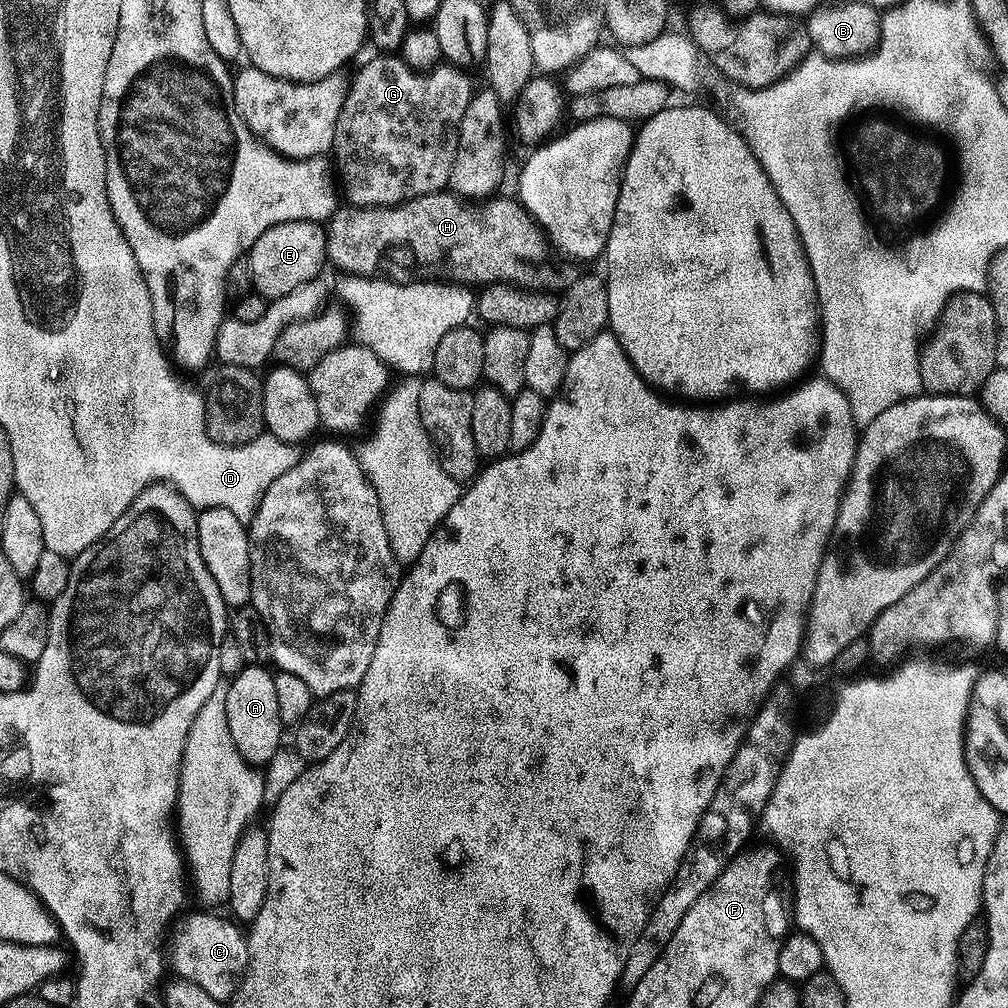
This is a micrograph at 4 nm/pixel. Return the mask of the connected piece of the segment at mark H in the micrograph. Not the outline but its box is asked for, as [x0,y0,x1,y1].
[326,190,566,293]

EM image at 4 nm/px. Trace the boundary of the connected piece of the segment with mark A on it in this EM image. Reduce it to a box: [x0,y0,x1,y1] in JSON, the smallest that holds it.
[226,666,286,766]

